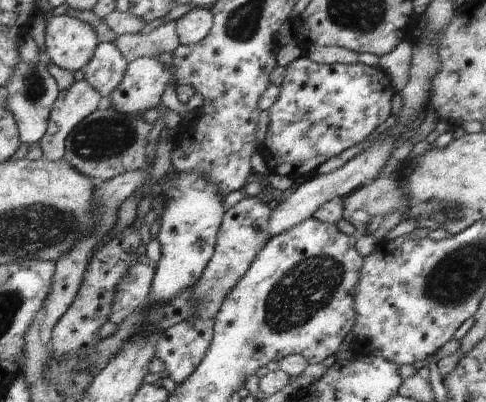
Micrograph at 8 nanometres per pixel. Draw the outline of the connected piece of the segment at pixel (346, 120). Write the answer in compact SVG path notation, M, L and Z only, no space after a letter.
M302 56L287 66L285 79L280 85L280 98L269 109L270 122L260 156L266 162L269 172L285 174L292 180L310 172L315 174L318 167L327 160L364 142L378 126L382 126L392 116L392 98L397 91L389 74L380 67L362 63L323 65L307 56Z

